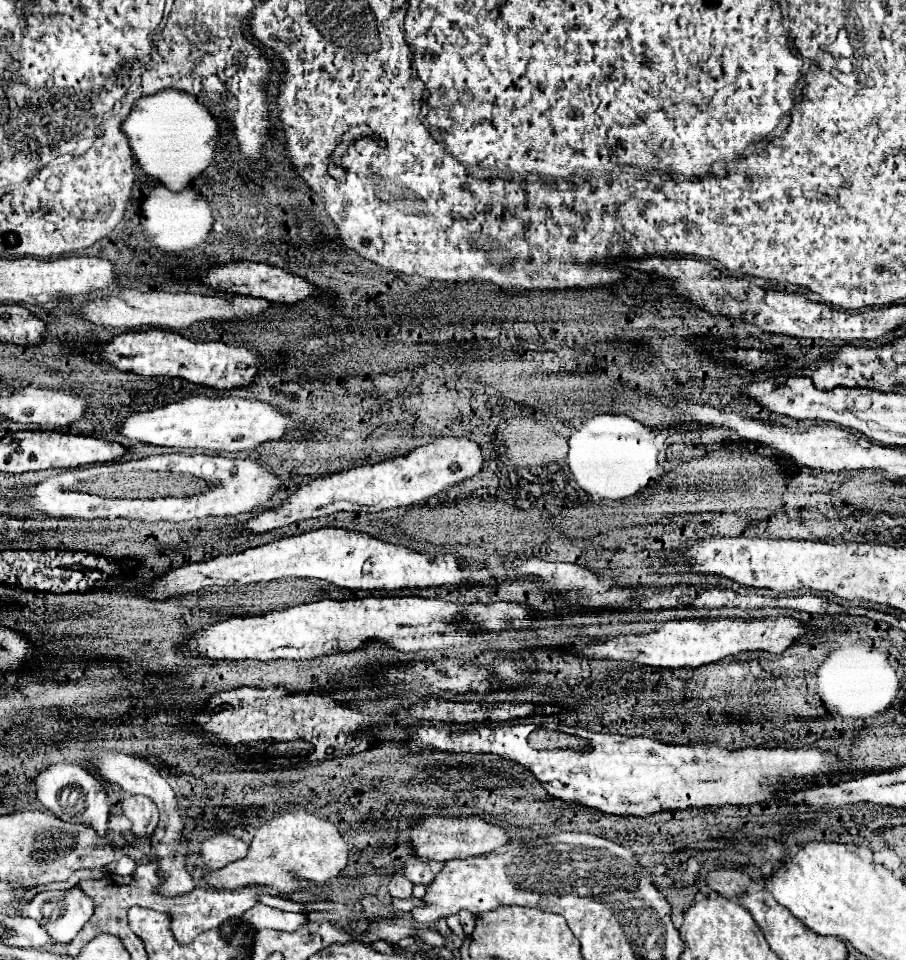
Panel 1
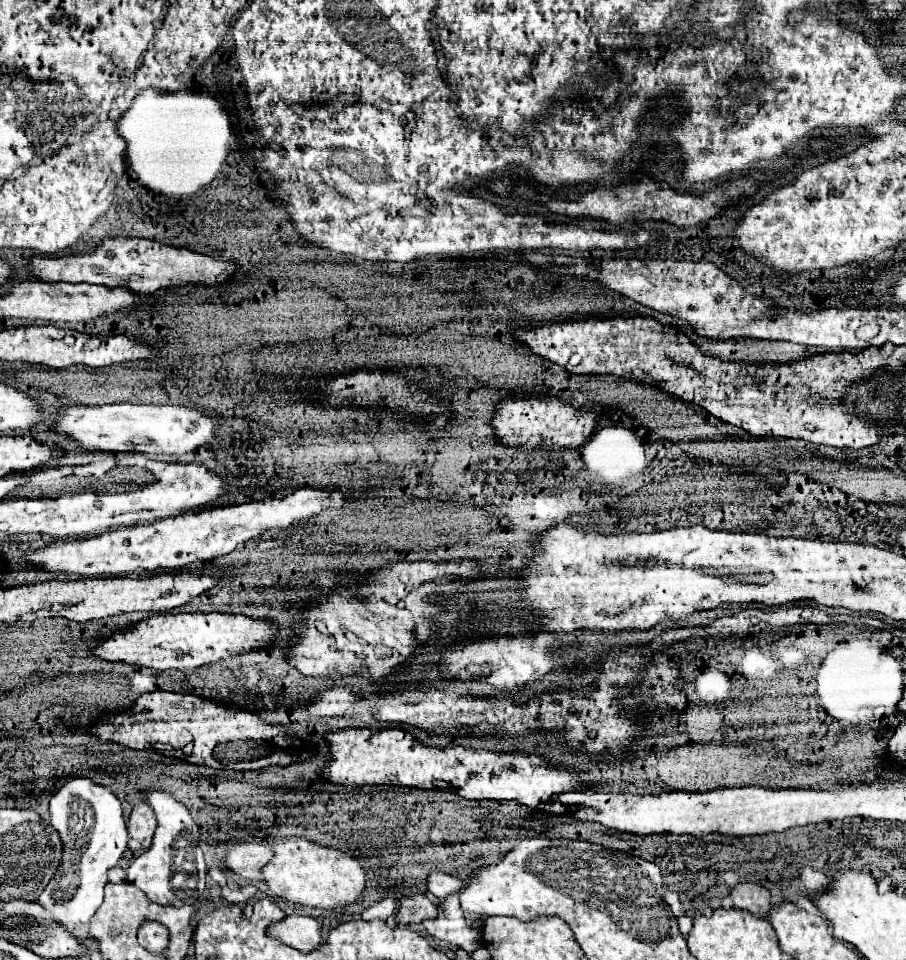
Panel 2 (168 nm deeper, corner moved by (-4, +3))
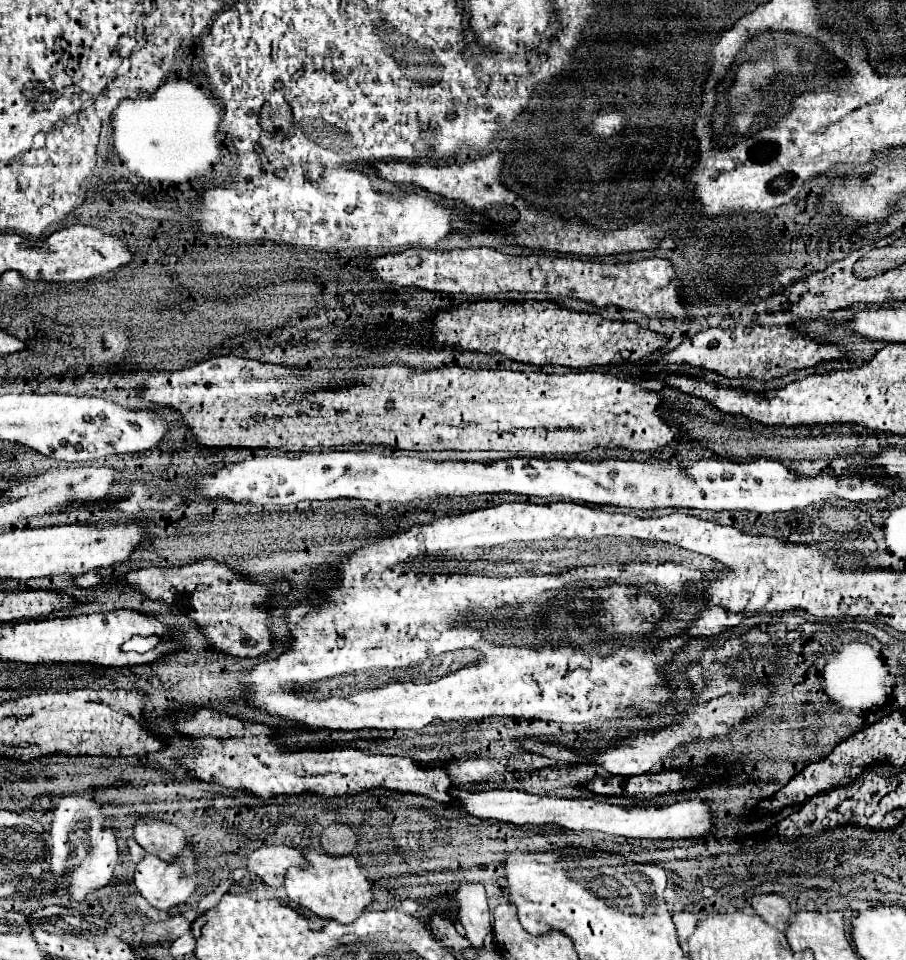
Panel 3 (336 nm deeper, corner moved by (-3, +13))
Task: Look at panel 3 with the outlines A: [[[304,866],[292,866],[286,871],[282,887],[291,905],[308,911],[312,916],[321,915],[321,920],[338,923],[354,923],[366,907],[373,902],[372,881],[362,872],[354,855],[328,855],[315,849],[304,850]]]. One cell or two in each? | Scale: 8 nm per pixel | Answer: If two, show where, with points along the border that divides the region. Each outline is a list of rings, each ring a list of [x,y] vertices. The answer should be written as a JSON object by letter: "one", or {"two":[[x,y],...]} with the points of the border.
{"A":"one"}

